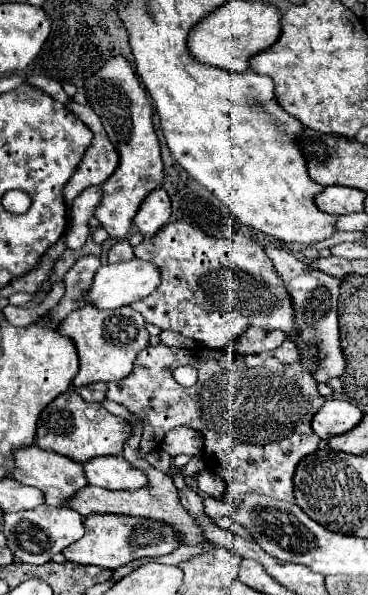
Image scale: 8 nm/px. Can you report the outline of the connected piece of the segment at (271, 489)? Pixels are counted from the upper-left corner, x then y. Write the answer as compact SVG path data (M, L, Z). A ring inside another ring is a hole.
M288 339L282 343L282 347L258 355L242 355L238 351L226 349L180 349L168 347L164 343L148 345L138 353L134 371L126 379L108 383L106 399L124 405L142 419L142 451L154 451L166 433L178 425L202 431L206 467L226 481L228 487L224 499L234 505L242 503L248 493L262 493L278 501L294 503L294 471L306 455L318 449L320 439L312 433L310 421L326 401L318 393L318 383L312 373L298 367L298 349ZM180 365L198 369L200 377L196 385L182 387L176 383L172 371Z

